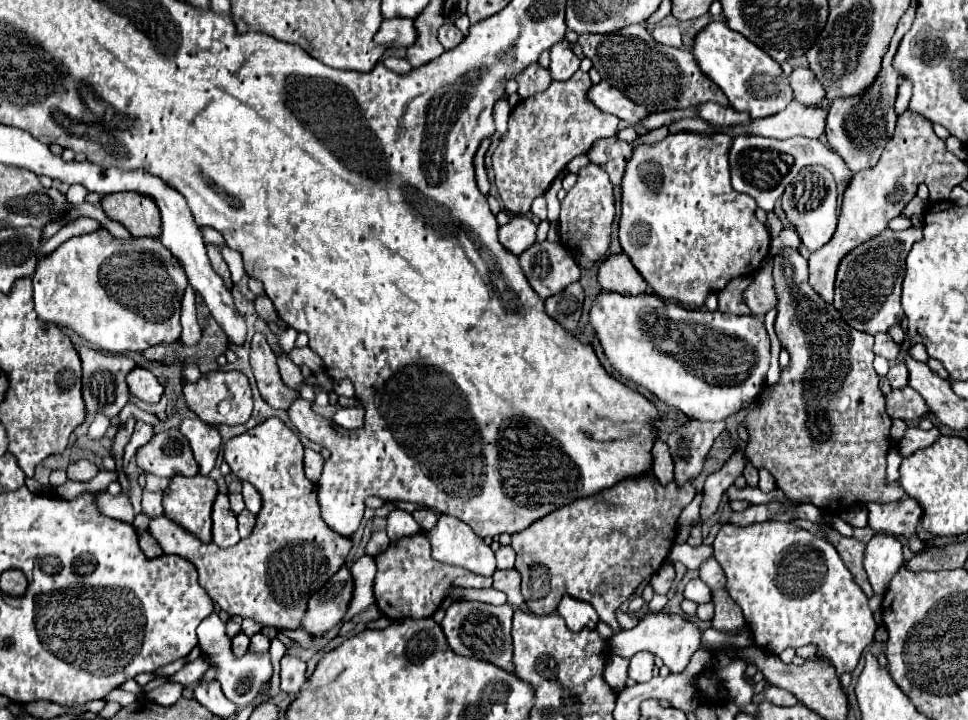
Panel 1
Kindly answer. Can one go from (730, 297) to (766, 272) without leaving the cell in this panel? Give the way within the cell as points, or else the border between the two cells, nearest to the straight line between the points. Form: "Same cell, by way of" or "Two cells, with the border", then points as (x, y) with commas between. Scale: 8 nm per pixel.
Two cells, with the border (751, 314), (750, 308), (747, 306), (743, 294), (744, 291), (752, 284), (752, 281), (754, 281), (754, 276)

